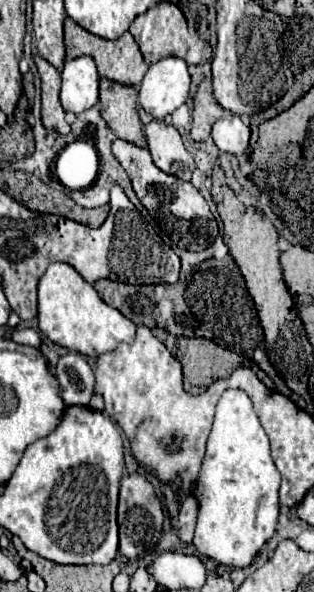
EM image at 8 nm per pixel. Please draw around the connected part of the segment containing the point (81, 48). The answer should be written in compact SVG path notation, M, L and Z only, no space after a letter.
M67 18L64 22L64 44L66 49L65 60L73 60L77 56L87 54L95 60L101 78L109 78L109 80L115 80L115 82L125 84L125 86L137 86L147 72L147 64L139 52L139 46L129 32L125 32L117 40L105 40L105 38L99 38L99 36L87 32L85 28L81 28L75 20Z

